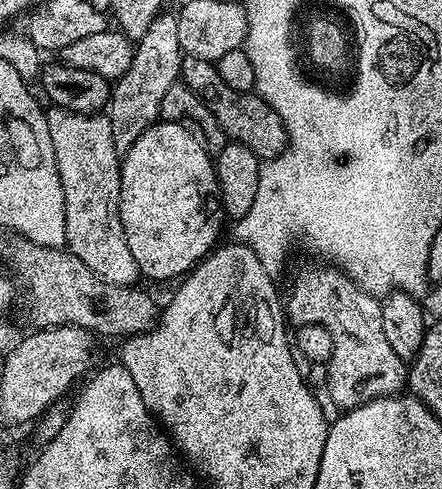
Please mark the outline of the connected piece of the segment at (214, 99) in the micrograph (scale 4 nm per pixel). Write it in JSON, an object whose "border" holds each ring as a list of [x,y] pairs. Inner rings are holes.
{"border":[[[185,55],[180,66],[180,79],[200,98],[206,109],[214,113],[214,121],[222,125],[225,136],[231,142],[246,145],[246,149],[250,149],[250,153],[254,153],[261,161],[276,159],[284,151],[286,136],[278,113],[274,113],[273,107],[252,91],[230,89],[230,85],[222,81],[213,60]]]}

